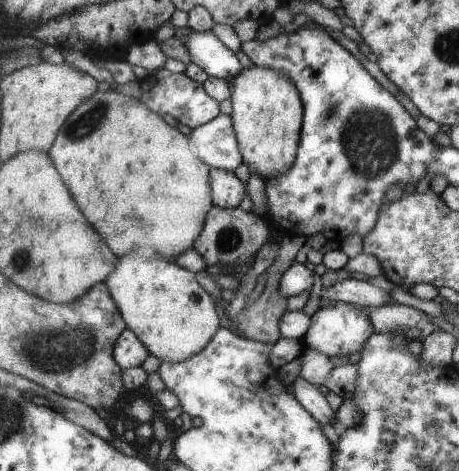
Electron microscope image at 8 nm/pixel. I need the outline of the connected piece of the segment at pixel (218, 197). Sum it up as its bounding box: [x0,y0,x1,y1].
[210,169,245,209]

